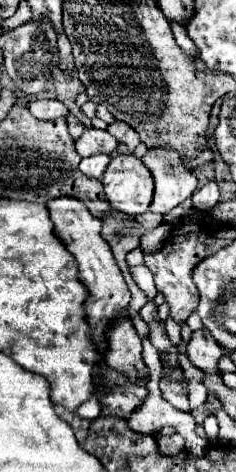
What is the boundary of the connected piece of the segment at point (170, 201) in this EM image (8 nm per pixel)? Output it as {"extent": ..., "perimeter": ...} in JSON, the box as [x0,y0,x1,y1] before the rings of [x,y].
{"extent":[141,148,197,214],"perimeter":[[[149,148],[141,162],[149,168],[155,180],[155,194],[151,202],[151,212],[167,214],[183,200],[191,198],[197,190],[197,176],[187,170],[181,156],[175,150]]]}

